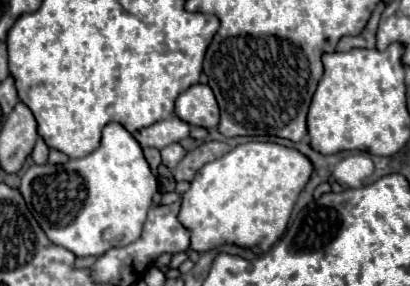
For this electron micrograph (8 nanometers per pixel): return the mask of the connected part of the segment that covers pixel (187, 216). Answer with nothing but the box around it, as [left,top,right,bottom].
[179,143,313,253]

